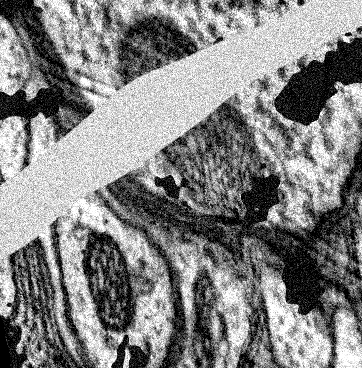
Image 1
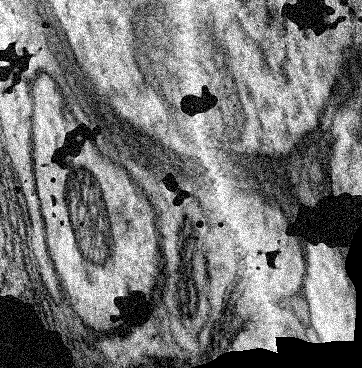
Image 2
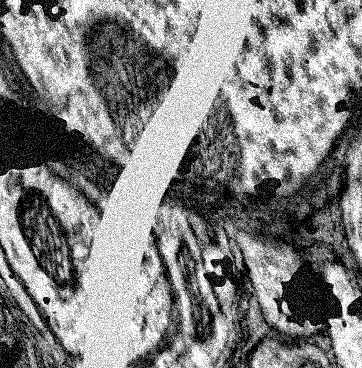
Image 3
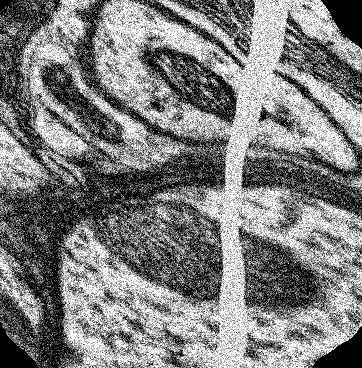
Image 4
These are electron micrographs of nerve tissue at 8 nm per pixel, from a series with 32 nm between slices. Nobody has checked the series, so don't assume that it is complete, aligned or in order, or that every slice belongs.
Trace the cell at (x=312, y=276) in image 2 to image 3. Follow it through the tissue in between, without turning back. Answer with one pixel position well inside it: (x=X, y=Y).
(x=359, y=349)

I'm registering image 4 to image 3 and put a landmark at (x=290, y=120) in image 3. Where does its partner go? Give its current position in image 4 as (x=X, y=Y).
(x=99, y=301)

